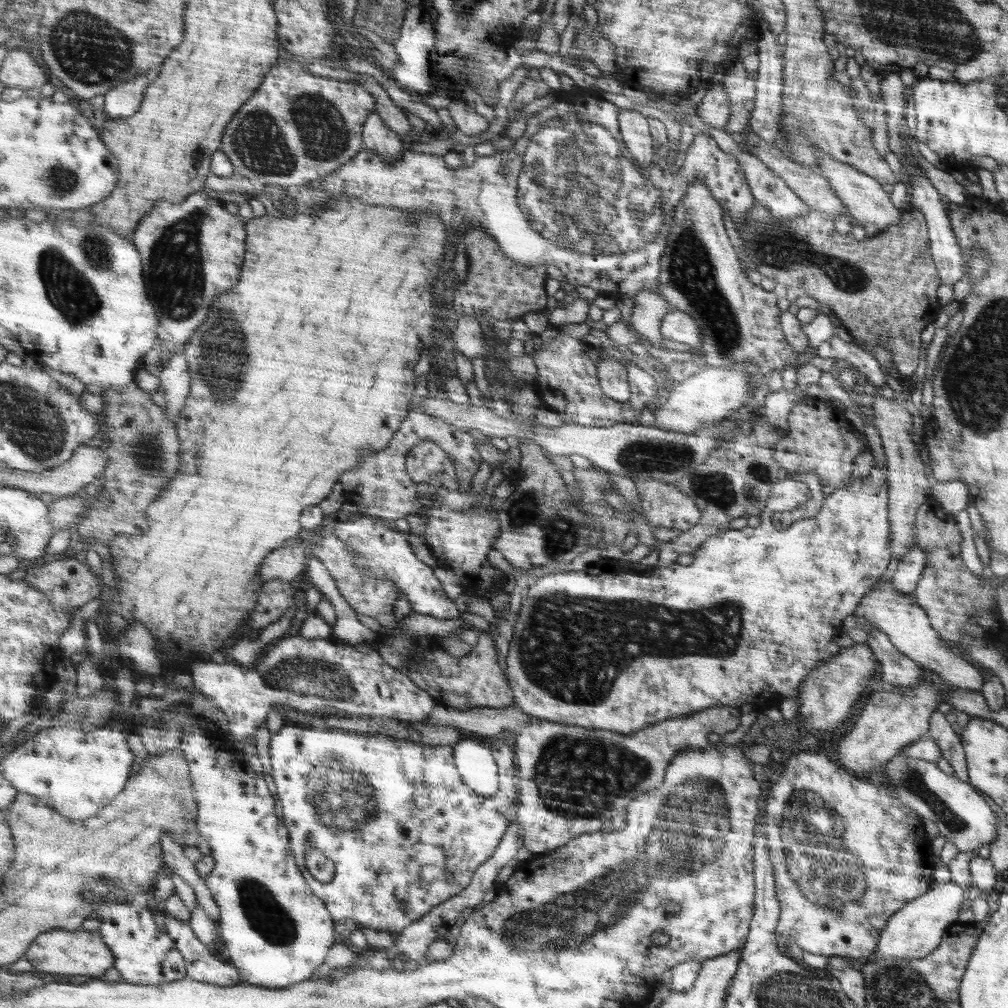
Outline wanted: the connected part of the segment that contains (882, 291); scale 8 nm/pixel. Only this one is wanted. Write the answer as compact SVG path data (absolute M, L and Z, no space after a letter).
M756 201L756 205L748 209L748 216L735 229L744 240L742 250L756 264L762 277L772 278L777 285L786 289L804 284L806 290L802 290L801 295L809 295L826 304L840 319L842 331L847 338L886 348L892 353L896 370L900 374L914 374L920 362L920 332L933 324L936 316L943 311L937 295L940 286L939 270L930 256L929 231L923 211L910 206L902 210L898 226L890 226L874 237L859 241L850 234L838 233L833 218L823 212L810 210L796 219L778 222L766 206Z

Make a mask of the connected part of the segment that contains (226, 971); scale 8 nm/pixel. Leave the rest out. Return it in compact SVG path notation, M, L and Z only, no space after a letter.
M165 916L168 934L184 954L189 976L218 986L238 986L240 969L229 959L214 955L213 949L202 942L192 925L184 920Z

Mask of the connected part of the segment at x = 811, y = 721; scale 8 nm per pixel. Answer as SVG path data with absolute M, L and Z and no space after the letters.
M858 643L850 649L844 648L842 650L841 654L838 654L836 657L833 657L831 659L831 661L824 662L822 664L821 669L812 670L812 672L810 674L808 674L806 680L803 682L802 688L799 690L798 713L799 713L799 715L802 715L802 717L805 717L805 721L806 721L805 726L807 727L809 733L814 734L813 732L810 732L810 731L830 731L830 732L832 732L833 729L838 728L839 725L842 725L842 723L844 723L844 720L846 720L846 718L848 718L848 716L850 716L850 708L852 708L852 704L854 704L854 702L856 702L856 700L858 700L858 696L860 696L860 692L862 692L862 690L864 690L864 686L866 686L866 684L868 684L868 680L870 680L870 676L872 676L872 674L874 674L874 664L876 664L876 662L874 662L874 656L872 656L872 652L870 652L870 648L864 643Z

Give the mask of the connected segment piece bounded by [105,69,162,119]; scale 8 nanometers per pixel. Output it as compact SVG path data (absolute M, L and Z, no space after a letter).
M152 70L142 77L134 78L122 86L112 89L105 94L105 111L111 119L122 119L137 114L143 106L146 91L162 74L162 70Z

